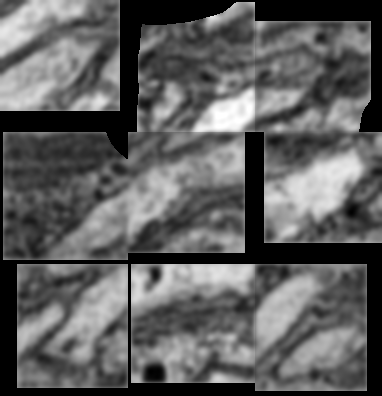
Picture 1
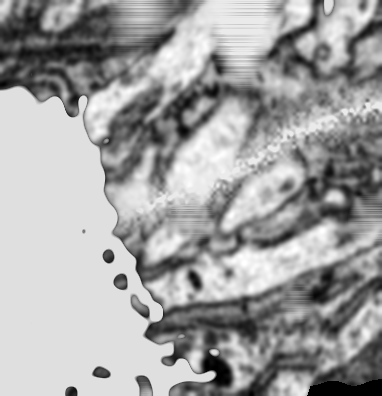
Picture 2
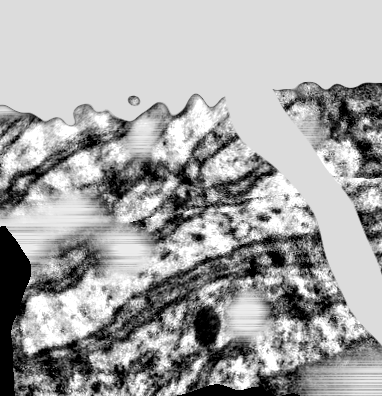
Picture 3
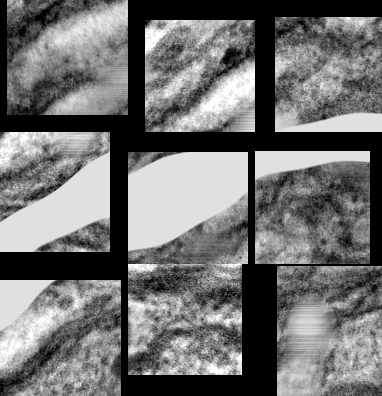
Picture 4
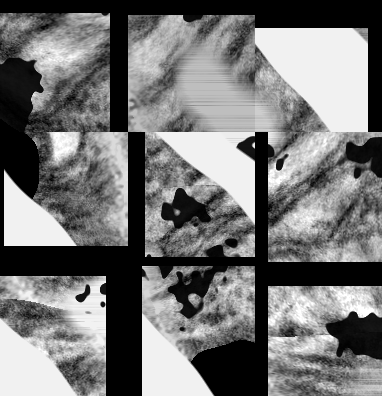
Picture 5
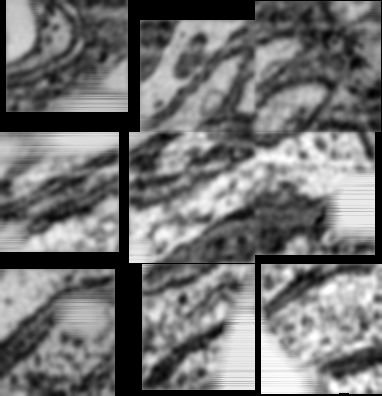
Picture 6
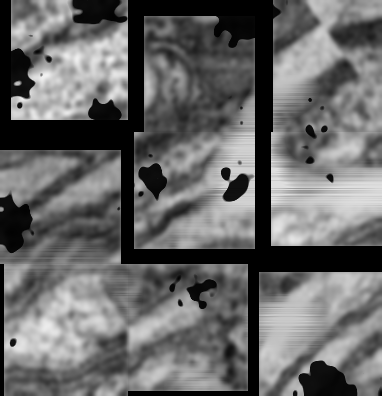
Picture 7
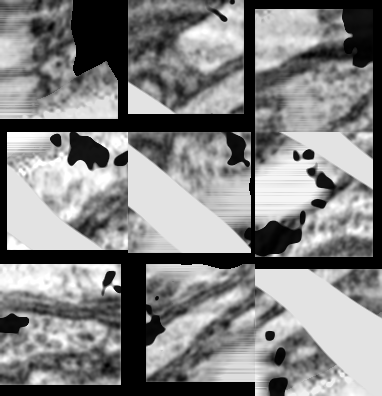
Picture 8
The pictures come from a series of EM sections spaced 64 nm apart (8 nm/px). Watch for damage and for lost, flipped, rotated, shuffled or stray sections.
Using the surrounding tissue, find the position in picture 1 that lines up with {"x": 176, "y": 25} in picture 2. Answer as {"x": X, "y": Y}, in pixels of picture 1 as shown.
{"x": 313, "y": 154}

